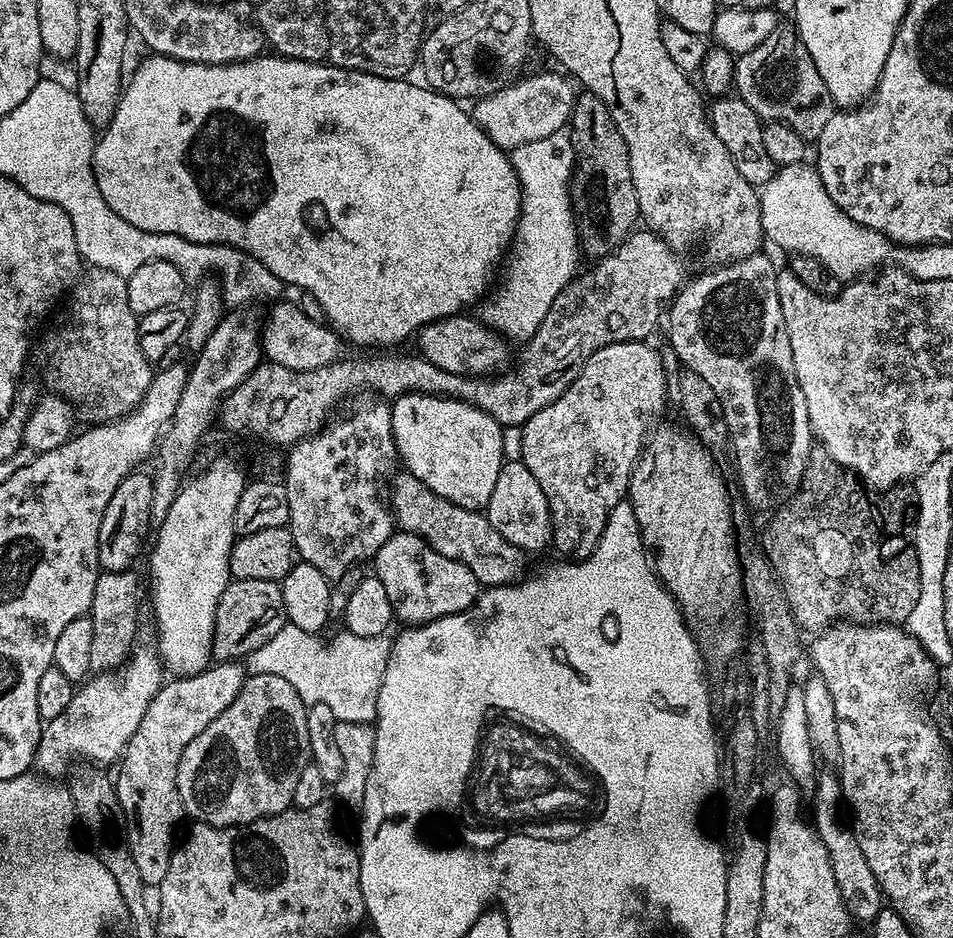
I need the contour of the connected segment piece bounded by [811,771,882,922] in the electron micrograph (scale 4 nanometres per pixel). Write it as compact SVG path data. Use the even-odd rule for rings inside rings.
M821 771L816 777L814 795L816 797L812 800L811 819L814 821L814 829L820 837L822 846L826 846L826 854L830 858L830 866L834 870L834 882L838 882L842 902L853 921L871 922L880 913L882 893L879 882L874 878L874 870L870 870L870 862L866 862L866 854L862 854L862 846L858 842L855 831L849 825L847 828L846 825L840 824L842 793L839 775L835 771Z

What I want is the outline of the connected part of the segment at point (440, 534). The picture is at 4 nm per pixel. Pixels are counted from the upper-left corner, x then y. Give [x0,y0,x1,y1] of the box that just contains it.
[390,472,525,586]

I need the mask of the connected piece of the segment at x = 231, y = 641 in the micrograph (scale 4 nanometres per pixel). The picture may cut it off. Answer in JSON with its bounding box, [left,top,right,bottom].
[212,578,288,661]

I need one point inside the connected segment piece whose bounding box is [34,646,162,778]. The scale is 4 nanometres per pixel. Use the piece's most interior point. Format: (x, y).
(101, 718)

